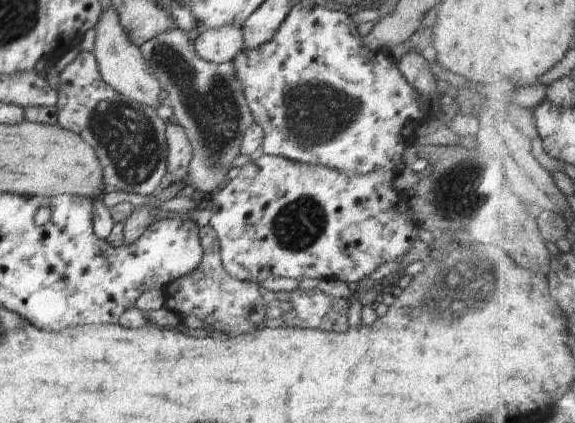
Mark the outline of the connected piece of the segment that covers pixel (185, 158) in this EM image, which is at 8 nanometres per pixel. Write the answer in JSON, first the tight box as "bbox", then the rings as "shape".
{"bbox":[165,122,192,183],"shape":[[[167,122],[165,136],[168,144],[167,174],[171,181],[183,183],[189,176],[192,146],[183,128],[177,124]]]}

